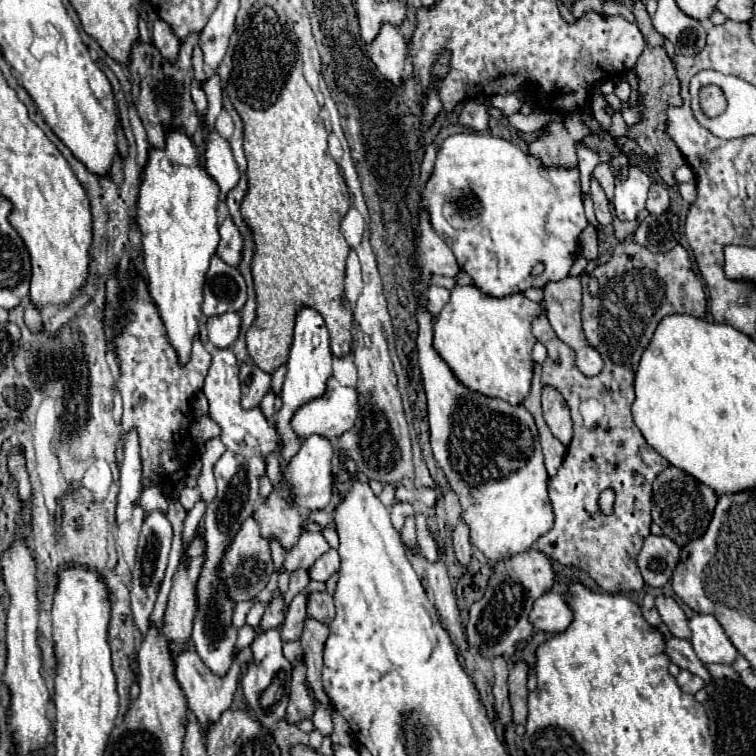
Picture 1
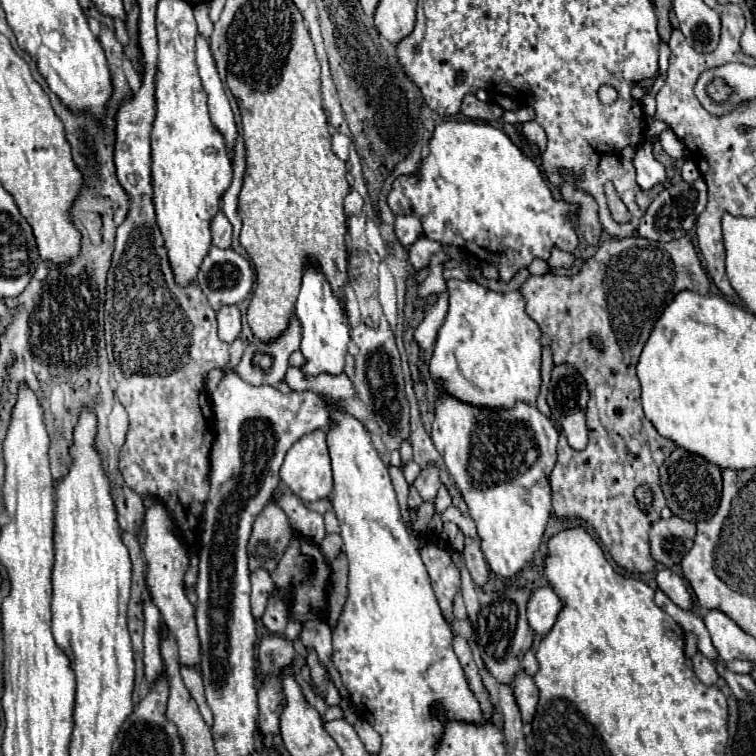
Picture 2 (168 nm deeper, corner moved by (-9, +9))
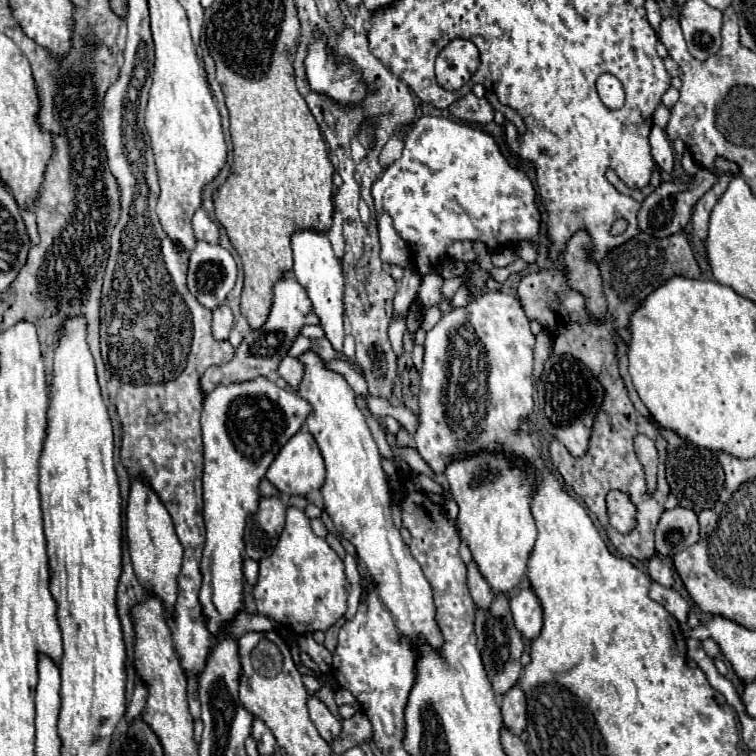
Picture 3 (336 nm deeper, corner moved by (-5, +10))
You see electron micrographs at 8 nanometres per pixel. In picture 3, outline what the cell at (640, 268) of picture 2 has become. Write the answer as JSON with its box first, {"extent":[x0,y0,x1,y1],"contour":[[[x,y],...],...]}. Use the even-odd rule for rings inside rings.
{"extent":[518,233,700,561],"contour":[[[638,233],[630,241],[626,241],[620,247],[614,247],[606,253],[606,257],[600,261],[600,275],[606,295],[606,313],[604,321],[596,323],[588,311],[586,311],[586,299],[582,293],[572,289],[568,285],[566,273],[558,269],[546,269],[538,273],[528,273],[522,277],[518,285],[518,299],[522,303],[522,309],[530,321],[538,321],[550,335],[552,335],[552,353],[554,355],[572,355],[580,359],[592,375],[600,381],[604,387],[604,401],[596,413],[590,445],[586,455],[572,457],[566,447],[552,439],[550,443],[550,461],[556,467],[556,471],[562,475],[566,485],[574,489],[578,497],[584,499],[588,509],[596,515],[600,525],[606,529],[606,535],[610,543],[616,547],[618,553],[624,557],[634,557],[638,561],[648,561],[654,557],[654,525],[658,523],[664,501],[668,497],[668,485],[664,475],[664,459],[666,459],[666,439],[660,435],[660,427],[650,421],[648,417],[640,415],[636,407],[632,405],[624,379],[618,371],[618,345],[630,343],[630,319],[632,313],[642,305],[642,301],[656,291],[660,285],[664,285],[668,279],[682,275],[690,279],[700,279],[700,267],[694,259],[694,253],[690,249],[688,239],[682,233],[670,235],[670,239],[656,239],[646,233]],[[646,435],[656,443],[656,449],[660,453],[658,463],[658,489],[654,495],[646,495],[646,483],[644,483],[644,471],[634,451],[634,437]],[[618,489],[626,495],[630,495],[630,501],[636,507],[636,525],[630,533],[618,533],[606,513],[606,495],[608,491]]]}

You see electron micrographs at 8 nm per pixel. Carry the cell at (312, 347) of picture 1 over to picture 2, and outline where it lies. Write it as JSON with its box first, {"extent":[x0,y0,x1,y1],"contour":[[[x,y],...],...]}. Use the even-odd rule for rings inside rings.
{"extent":[296,262,350,376],"contour":[[[314,262],[306,264],[302,274],[302,288],[296,300],[296,316],[302,322],[302,344],[300,350],[306,358],[306,364],[302,366],[302,372],[308,376],[316,374],[342,374],[344,370],[344,358],[348,354],[348,342],[350,342],[350,326],[348,318],[344,314],[340,298],[332,292],[330,282],[322,274],[320,266]]]}

